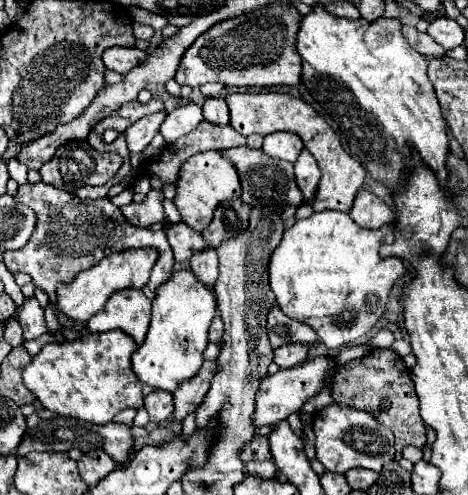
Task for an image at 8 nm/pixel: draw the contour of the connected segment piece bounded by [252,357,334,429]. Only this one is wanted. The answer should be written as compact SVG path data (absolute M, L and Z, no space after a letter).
M316 357L312 361L306 361L304 365L292 369L280 369L274 375L266 375L256 391L256 413L252 415L252 421L256 421L256 429L260 429L262 425L276 425L278 421L284 421L290 413L298 413L306 403L306 399L316 395L318 389L324 385L328 369L332 367L334 359Z

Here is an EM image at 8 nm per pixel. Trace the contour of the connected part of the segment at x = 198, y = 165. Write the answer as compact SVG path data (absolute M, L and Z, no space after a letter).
M212 149L212 151L196 153L188 161L184 161L178 183L176 183L174 203L184 223L200 233L204 225L212 221L212 213L216 205L220 205L220 201L230 201L232 197L240 197L240 195L242 195L242 185L240 185L240 175L236 173L236 167L232 165L232 161L224 157L222 151Z

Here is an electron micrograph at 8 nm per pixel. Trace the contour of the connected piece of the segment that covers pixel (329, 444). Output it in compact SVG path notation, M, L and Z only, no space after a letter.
M332 403L314 413L312 429L316 435L316 459L332 473L346 473L356 467L380 471L386 461L394 459L394 435L388 427L380 425L372 415Z

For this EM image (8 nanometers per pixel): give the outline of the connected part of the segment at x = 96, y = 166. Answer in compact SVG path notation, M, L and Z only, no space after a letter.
M62 145L52 161L46 161L40 169L40 175L42 175L42 181L44 183L52 183L60 189L66 189L66 191L74 191L78 187L84 187L84 185L104 185L108 183L120 169L122 161L120 161L120 155L116 153L96 153L96 149L92 147L78 147L78 145Z

